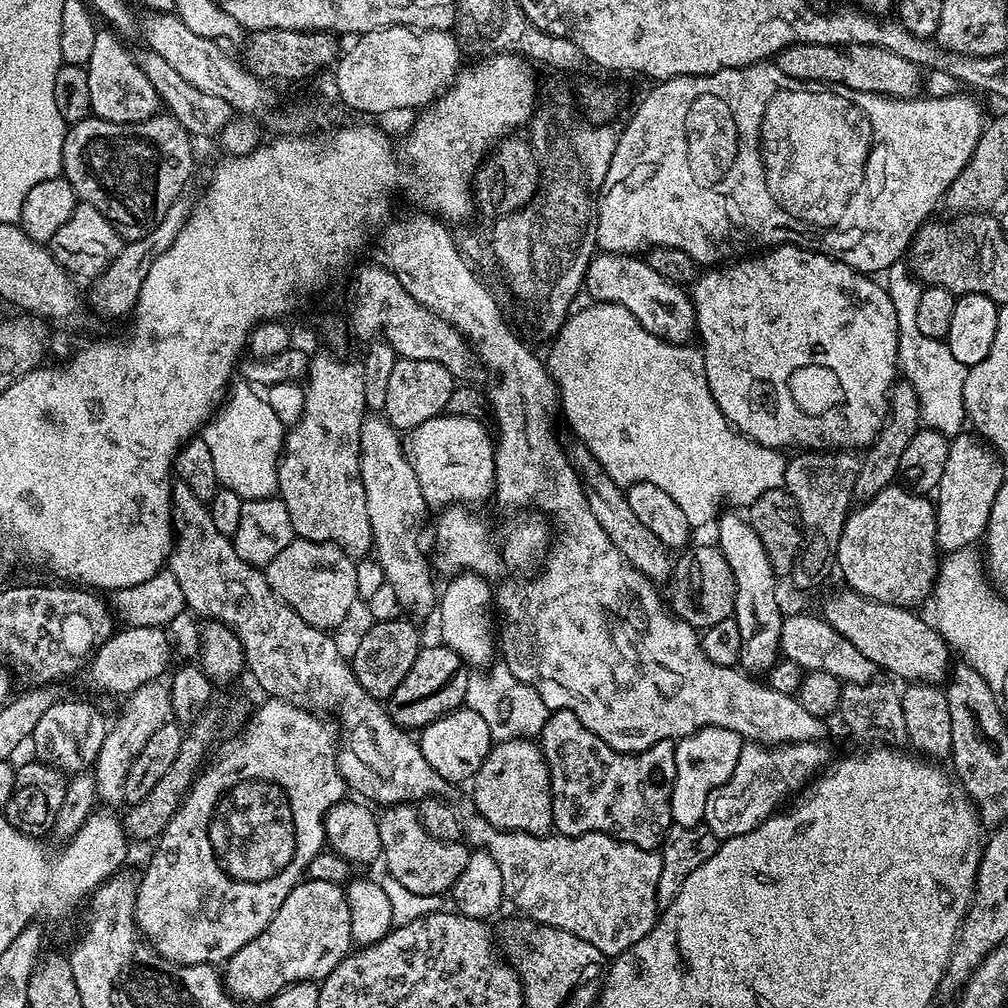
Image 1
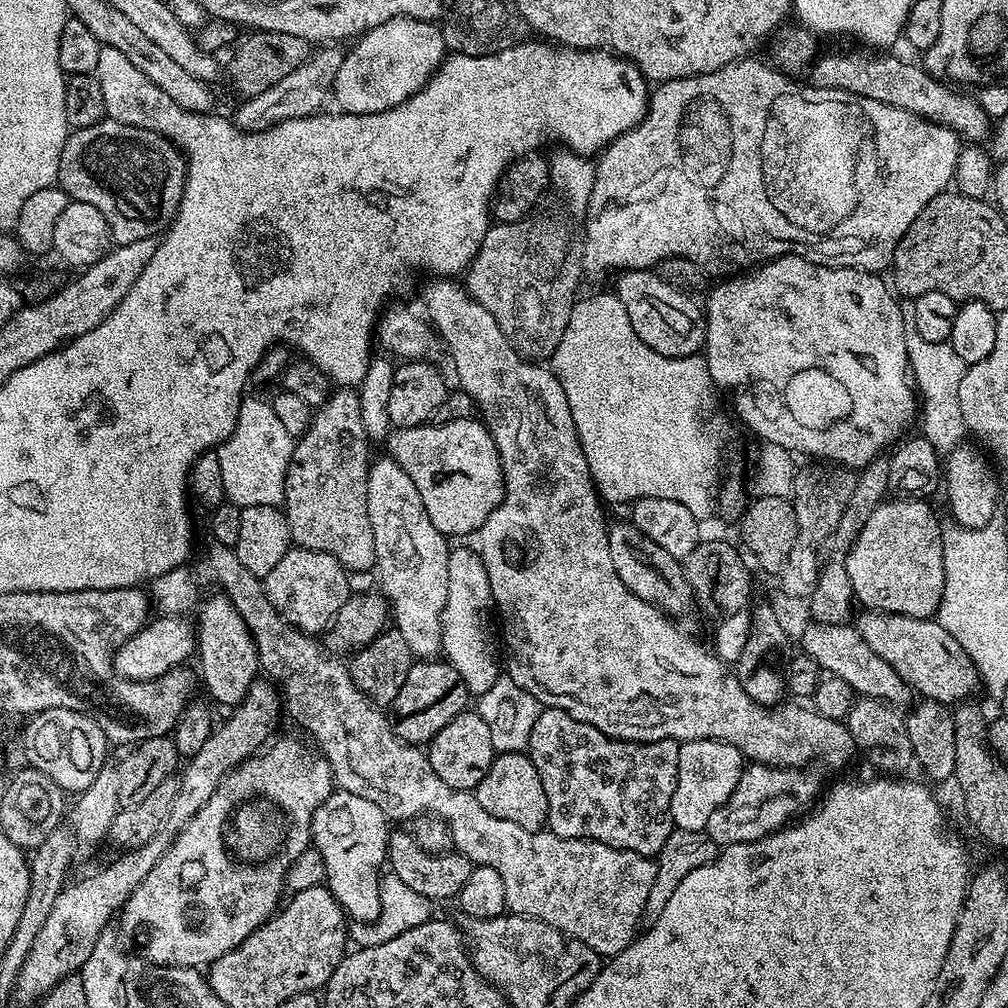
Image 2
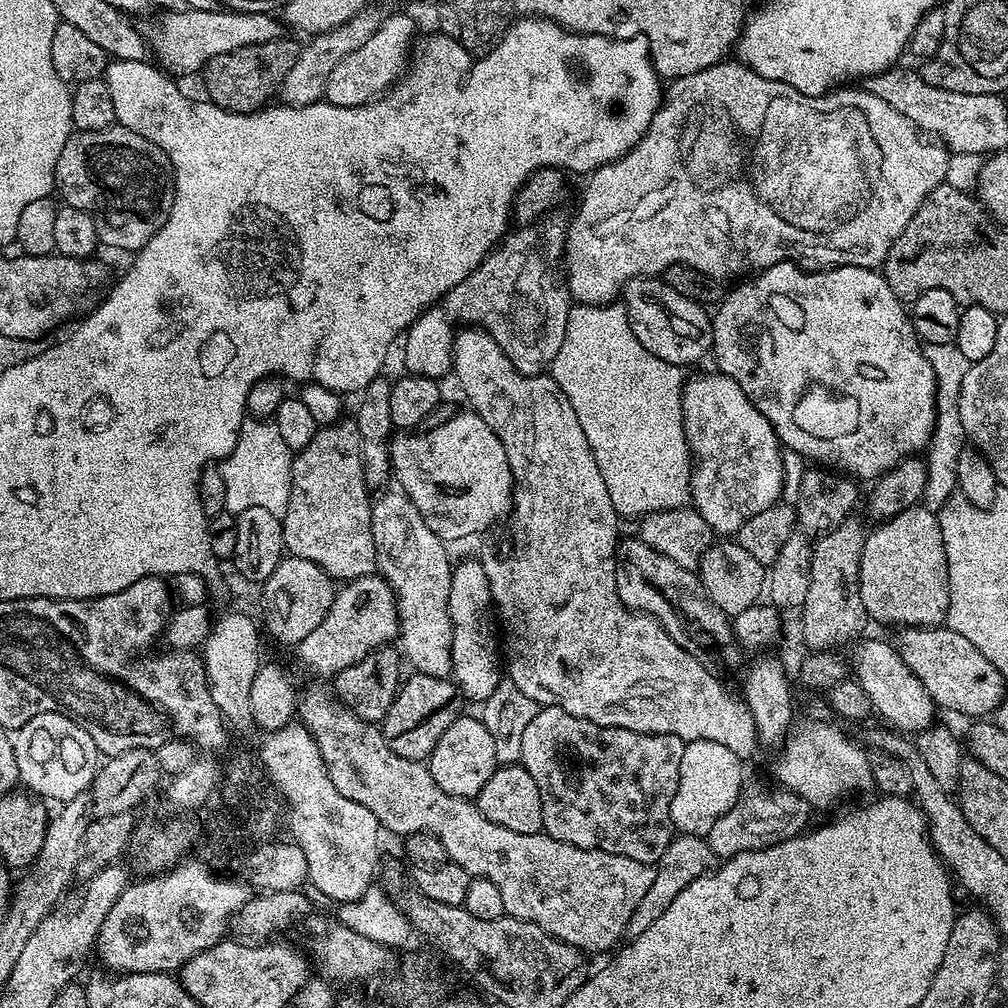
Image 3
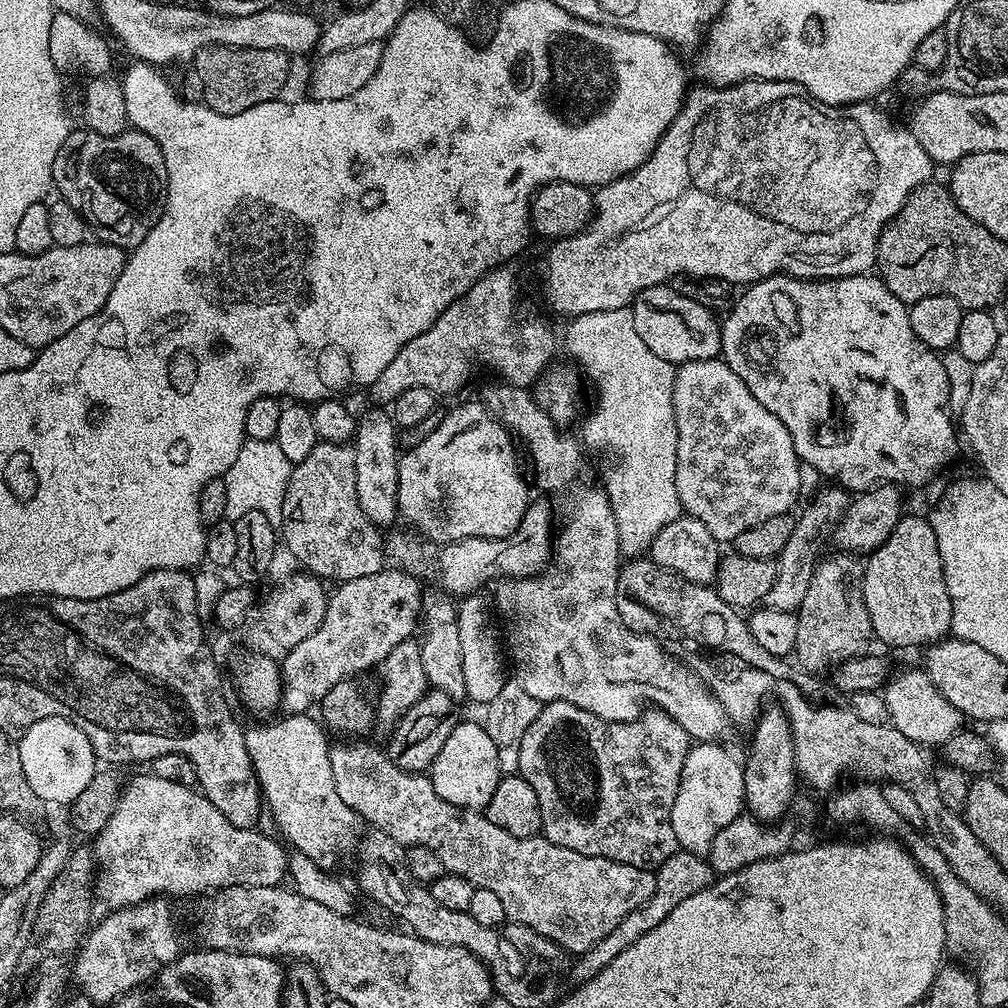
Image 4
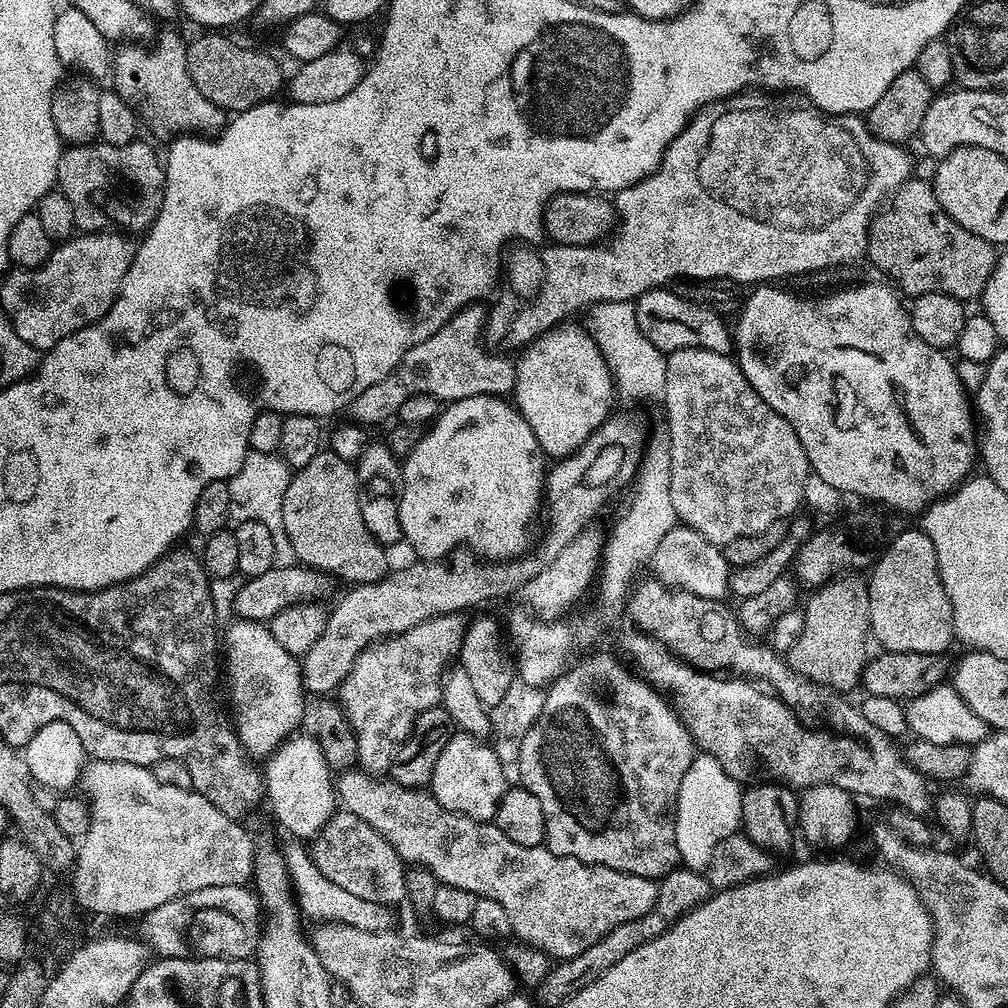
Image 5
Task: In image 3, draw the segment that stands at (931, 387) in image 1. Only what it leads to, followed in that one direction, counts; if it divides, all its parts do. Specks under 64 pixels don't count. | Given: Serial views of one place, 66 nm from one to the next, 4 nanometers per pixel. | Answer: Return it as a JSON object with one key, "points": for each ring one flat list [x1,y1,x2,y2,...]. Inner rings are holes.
{"points":[[955,343,950,344,924,344,924,354,930,354,925,358,930,370,936,379,936,425,932,431,932,437,926,449,926,490,922,490,920,504,931,512,939,513,942,506,951,496,957,495,958,460,966,449,966,437,962,430,962,414,958,414,958,398,962,394,962,382,966,378,966,370,970,370,973,361,962,354,962,350,956,348]]}

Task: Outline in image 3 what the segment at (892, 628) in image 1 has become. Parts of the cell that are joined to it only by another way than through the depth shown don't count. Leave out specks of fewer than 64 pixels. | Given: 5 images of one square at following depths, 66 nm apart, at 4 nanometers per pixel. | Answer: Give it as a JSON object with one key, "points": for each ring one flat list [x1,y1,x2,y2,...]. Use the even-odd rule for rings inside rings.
{"points":[[951,626,934,628,905,628,901,636,894,640,902,662,910,666,914,678,922,682,926,694,930,694,937,709,949,708,952,712,961,712,968,718,984,718,995,713,1000,703,1006,699,1004,684,1006,678,967,638,962,638]]}

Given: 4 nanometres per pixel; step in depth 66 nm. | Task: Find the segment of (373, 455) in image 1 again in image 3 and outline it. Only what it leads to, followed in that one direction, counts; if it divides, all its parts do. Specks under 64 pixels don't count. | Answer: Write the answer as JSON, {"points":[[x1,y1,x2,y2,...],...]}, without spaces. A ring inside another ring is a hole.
{"points":[[402,490,395,491,385,491,385,496,373,503,372,533,379,575,393,588,398,599,398,644,416,672,451,677,454,671,448,599,454,564,448,561,449,545,433,528,426,526,418,506,414,506,409,496]]}

